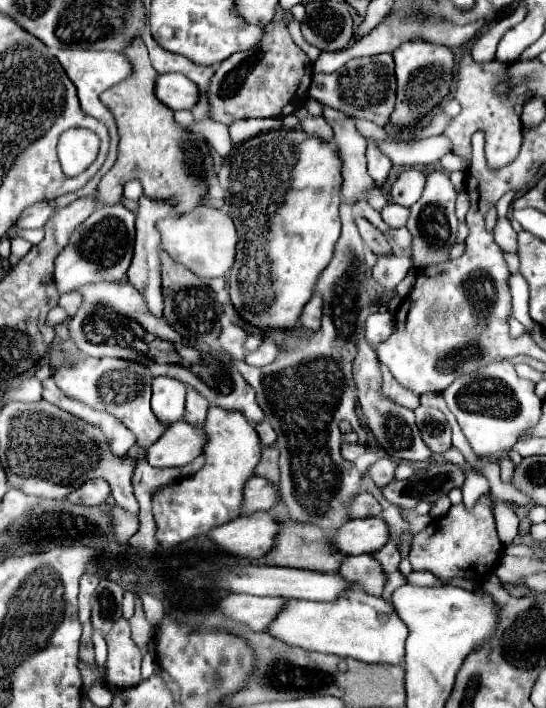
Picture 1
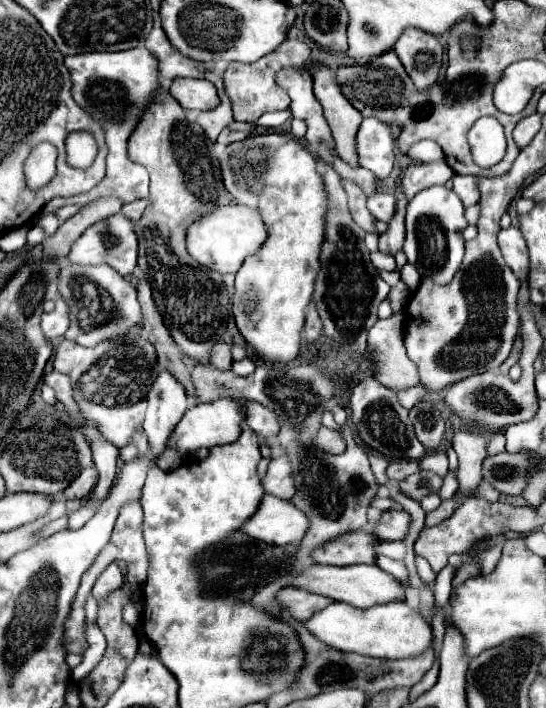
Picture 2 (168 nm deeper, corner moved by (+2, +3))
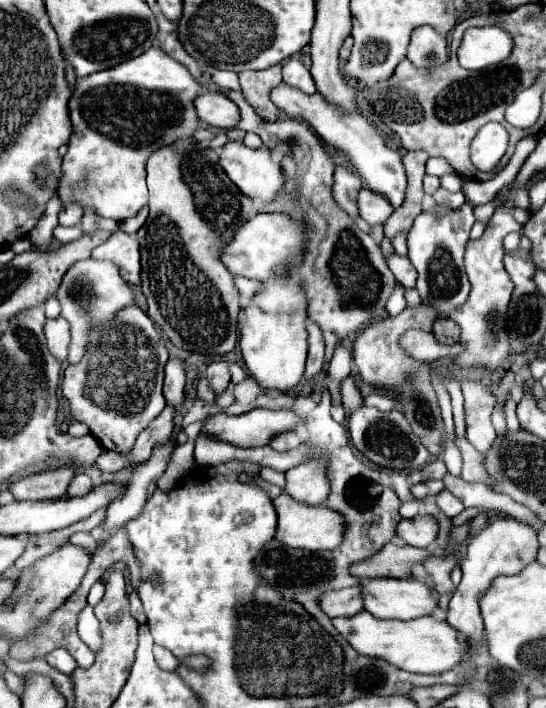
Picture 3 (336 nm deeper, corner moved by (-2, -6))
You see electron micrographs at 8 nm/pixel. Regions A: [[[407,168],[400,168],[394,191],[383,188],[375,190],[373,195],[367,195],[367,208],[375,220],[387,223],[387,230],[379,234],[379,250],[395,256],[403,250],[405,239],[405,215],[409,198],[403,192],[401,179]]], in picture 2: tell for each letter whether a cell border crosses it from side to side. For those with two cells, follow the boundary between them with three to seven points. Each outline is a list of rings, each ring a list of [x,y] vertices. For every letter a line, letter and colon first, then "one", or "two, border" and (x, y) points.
A: two, border (394, 191), (395, 207), (392, 217), (387, 223)

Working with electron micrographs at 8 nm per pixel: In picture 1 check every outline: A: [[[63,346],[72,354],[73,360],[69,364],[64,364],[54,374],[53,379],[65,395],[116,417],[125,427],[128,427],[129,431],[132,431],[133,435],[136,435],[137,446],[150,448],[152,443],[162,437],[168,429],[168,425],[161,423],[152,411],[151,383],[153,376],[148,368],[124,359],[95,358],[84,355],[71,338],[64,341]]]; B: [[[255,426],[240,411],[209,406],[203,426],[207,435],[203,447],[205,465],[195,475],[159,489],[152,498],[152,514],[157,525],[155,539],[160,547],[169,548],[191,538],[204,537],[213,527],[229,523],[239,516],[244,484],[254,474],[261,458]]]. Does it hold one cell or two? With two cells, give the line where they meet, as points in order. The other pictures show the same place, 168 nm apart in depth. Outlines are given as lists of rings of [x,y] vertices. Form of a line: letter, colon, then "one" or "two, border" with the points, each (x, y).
A: one
B: one

